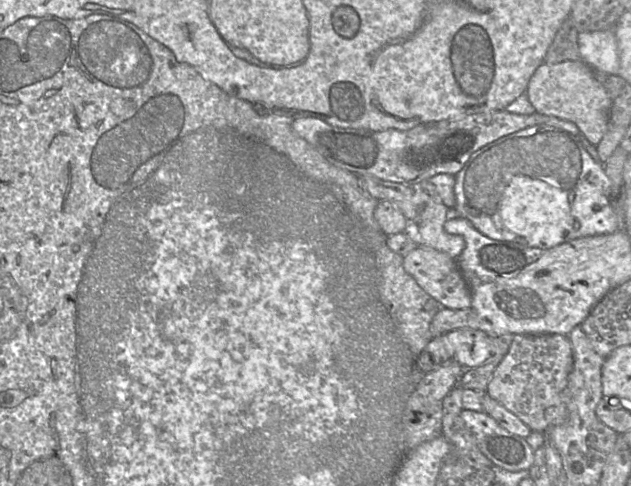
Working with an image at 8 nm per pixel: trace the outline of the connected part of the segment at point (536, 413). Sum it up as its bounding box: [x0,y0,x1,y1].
[485,335,573,432]

